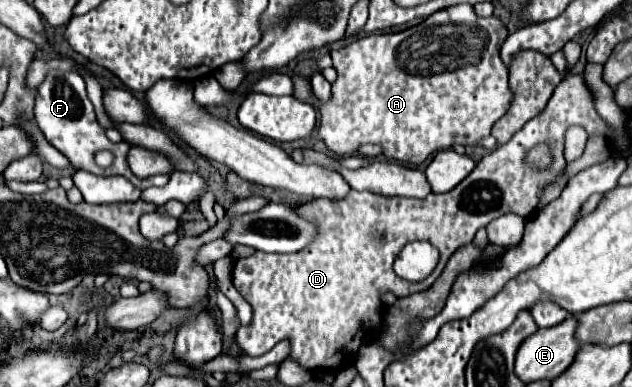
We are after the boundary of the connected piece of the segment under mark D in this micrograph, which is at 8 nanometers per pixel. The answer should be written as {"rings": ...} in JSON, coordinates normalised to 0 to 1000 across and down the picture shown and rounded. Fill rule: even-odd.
{"rings":[[[899,191],[848,305],[835,310],[801,372],[769,398],[753,434],[706,501],[677,501],[671,517],[661,517],[554,491],[544,517],[503,512],[472,527],[468,553],[478,563],[532,563],[532,574],[500,568],[503,610],[475,651],[402,651],[392,667],[373,672],[367,729],[402,801],[399,832],[380,842],[373,858],[373,884],[383,910],[392,920],[415,920],[443,879],[456,879],[456,925],[484,956],[538,956],[554,946],[576,873],[585,863],[595,868],[604,848],[604,760],[620,755],[623,765],[646,765],[677,749],[699,708],[709,667],[728,636],[744,630],[756,589],[804,548],[829,563],[845,548],[858,486],[877,470],[892,439],[892,341],[905,320],[927,331],[930,346],[965,351],[965,331],[946,300],[924,207]],[[858,367],[867,367],[873,382],[873,424],[864,439],[845,439],[832,424],[832,403]],[[652,620],[687,625],[699,656],[674,729],[639,729],[620,698],[627,656]],[[570,858],[573,884],[563,879]]]}

